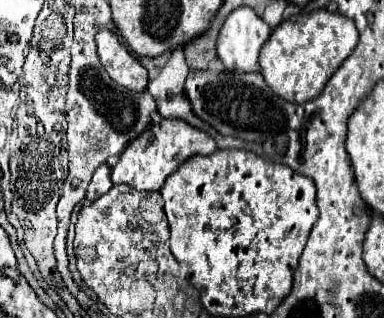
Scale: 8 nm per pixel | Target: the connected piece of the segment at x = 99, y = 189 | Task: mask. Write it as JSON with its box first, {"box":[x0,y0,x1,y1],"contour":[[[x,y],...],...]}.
{"box":[87,164,113,202],"contour":[[[101,164],[101,166],[95,170],[95,174],[93,174],[93,178],[91,178],[89,186],[87,186],[87,202],[89,202],[89,200],[95,200],[97,196],[103,196],[105,192],[109,192],[109,188],[113,186],[109,172],[111,172],[111,170],[109,170],[107,164]]]}

